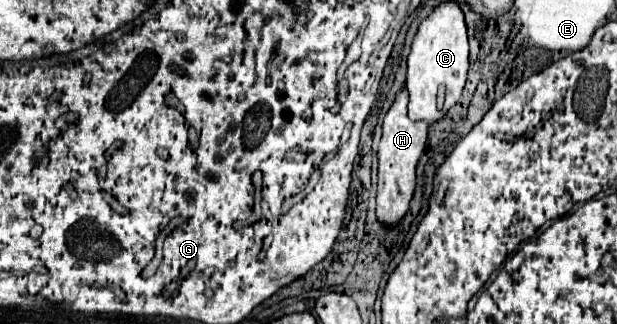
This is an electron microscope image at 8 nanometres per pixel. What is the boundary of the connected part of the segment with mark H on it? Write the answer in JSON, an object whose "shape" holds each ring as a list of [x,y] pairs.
{"shape":[[[406,86],[396,94],[390,110],[384,116],[382,124],[382,140],[378,146],[378,220],[394,226],[400,222],[400,218],[408,212],[408,202],[414,194],[414,184],[416,184],[416,164],[418,158],[424,152],[426,146],[426,134],[428,134],[428,124],[426,122],[414,122],[406,114],[408,106],[408,94]]]}

